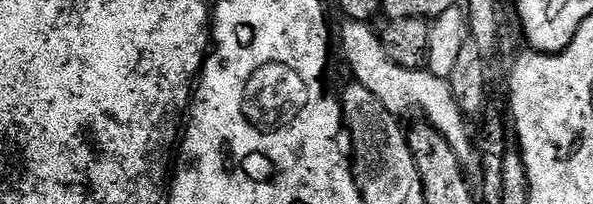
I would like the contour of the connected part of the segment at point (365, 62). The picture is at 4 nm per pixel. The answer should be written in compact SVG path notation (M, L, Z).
M348 20L342 25L341 47L355 74L352 75L354 82L365 85L365 89L369 89L369 93L373 93L373 97L377 97L377 101L381 101L381 105L385 105L385 109L397 117L404 117L410 111L420 111L423 114L420 116L445 137L445 141L457 153L460 163L470 164L471 155L473 159L473 139L471 143L467 127L463 124L465 116L454 100L448 80L438 79L426 69L414 71L390 62L380 34L371 30L373 28L370 24Z

